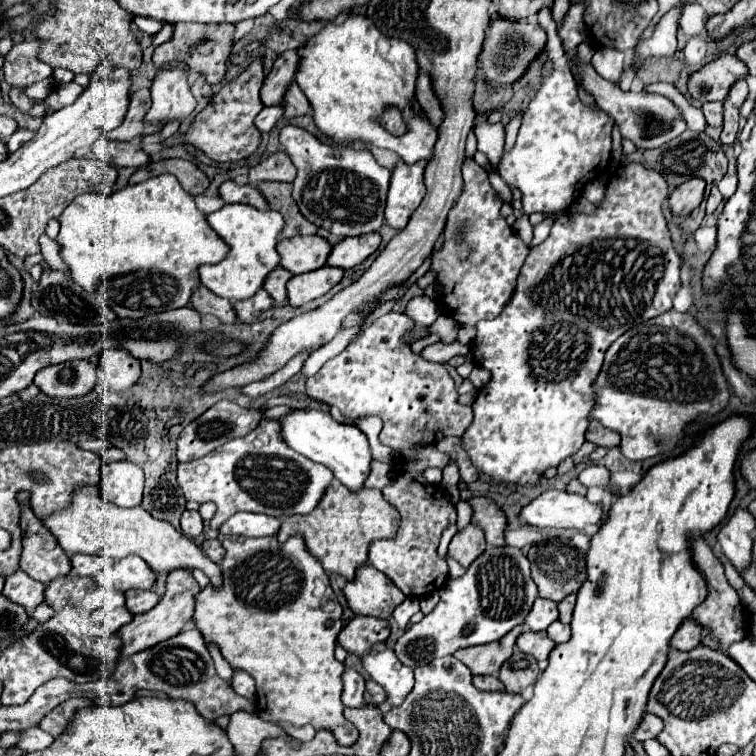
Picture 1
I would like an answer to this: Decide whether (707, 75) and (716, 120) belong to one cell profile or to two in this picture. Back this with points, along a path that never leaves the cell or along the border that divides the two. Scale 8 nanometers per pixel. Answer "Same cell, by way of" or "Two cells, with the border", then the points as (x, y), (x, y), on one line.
Two cells, with the border (701, 105), (704, 105), (706, 102), (713, 101), (723, 102)

